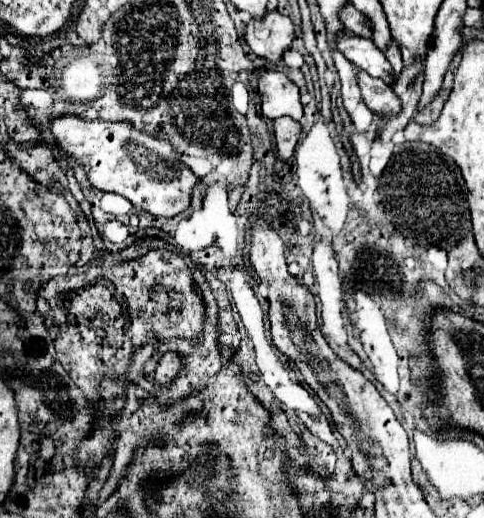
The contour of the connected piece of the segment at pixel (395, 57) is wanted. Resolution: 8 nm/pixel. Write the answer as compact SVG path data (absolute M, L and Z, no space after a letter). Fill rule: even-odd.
M391 39L389 49L385 49L385 57L387 57L389 63L393 65L393 71L399 75L401 69L403 69L403 63L401 63L401 49L397 49L397 41Z

